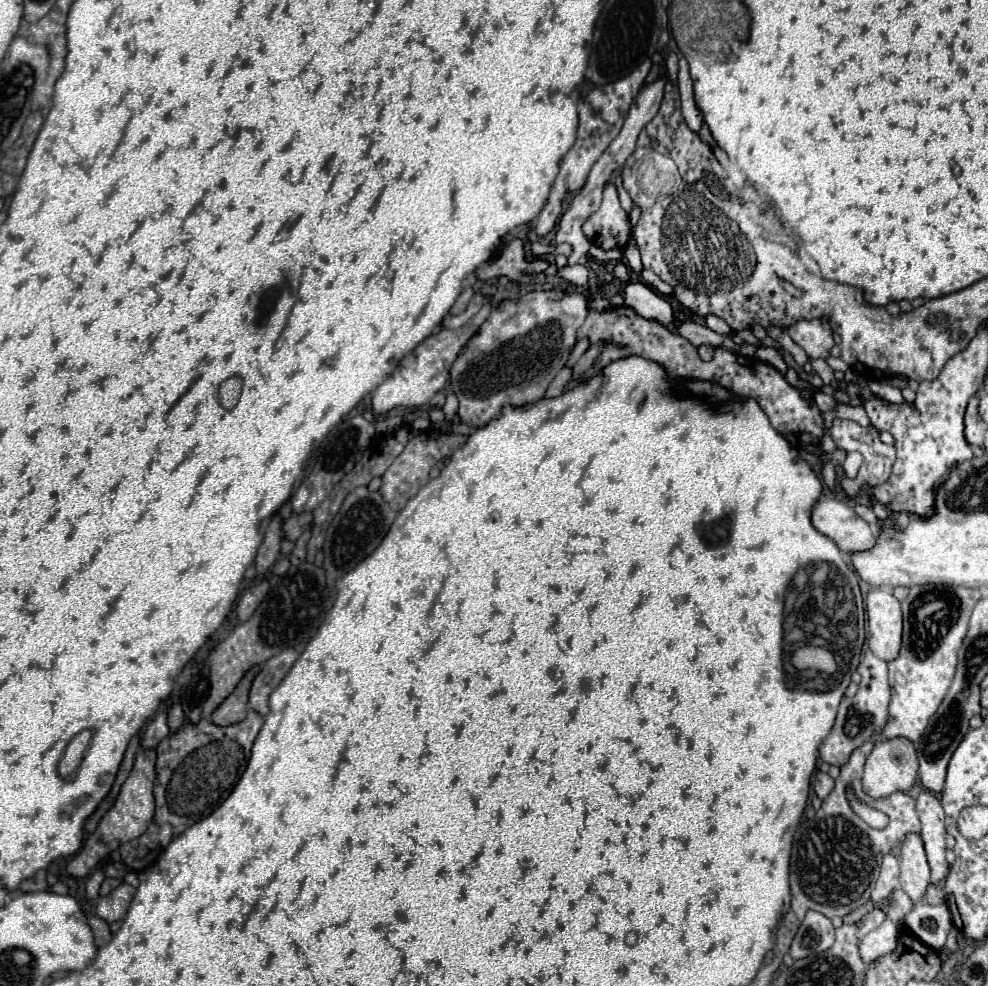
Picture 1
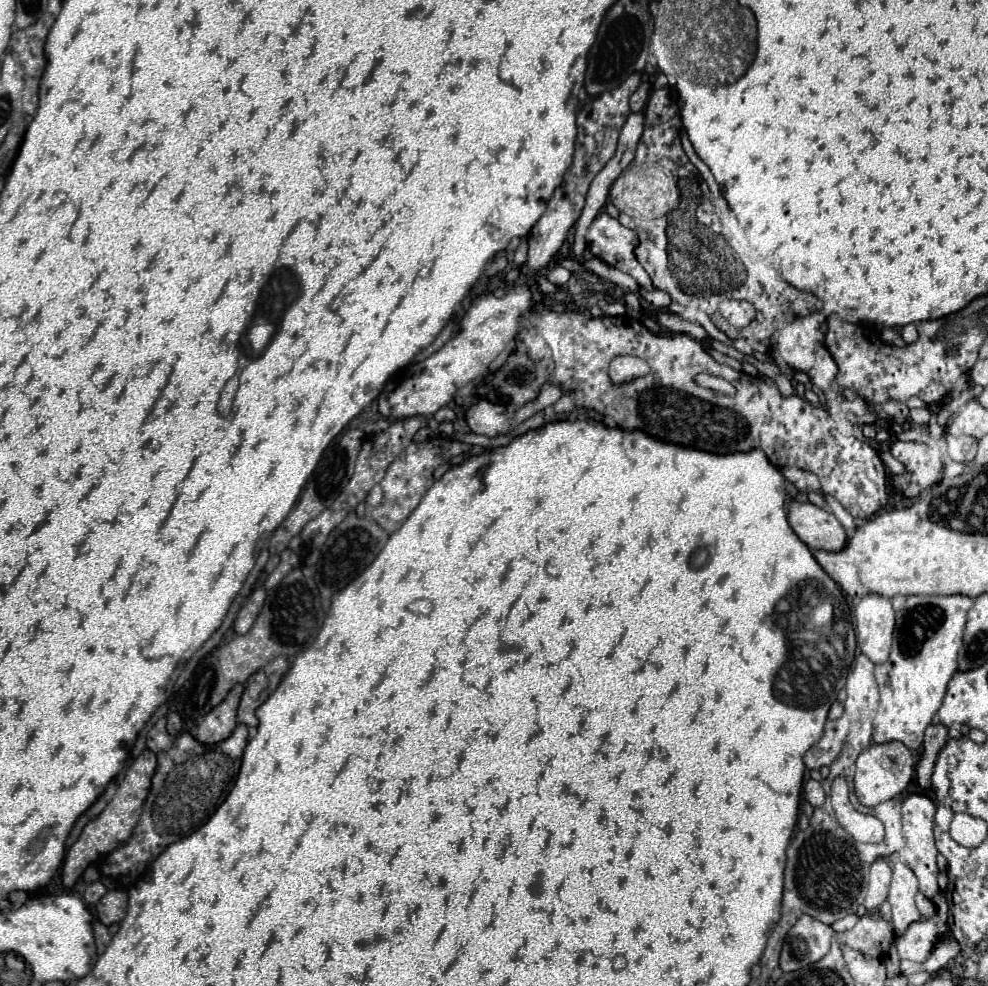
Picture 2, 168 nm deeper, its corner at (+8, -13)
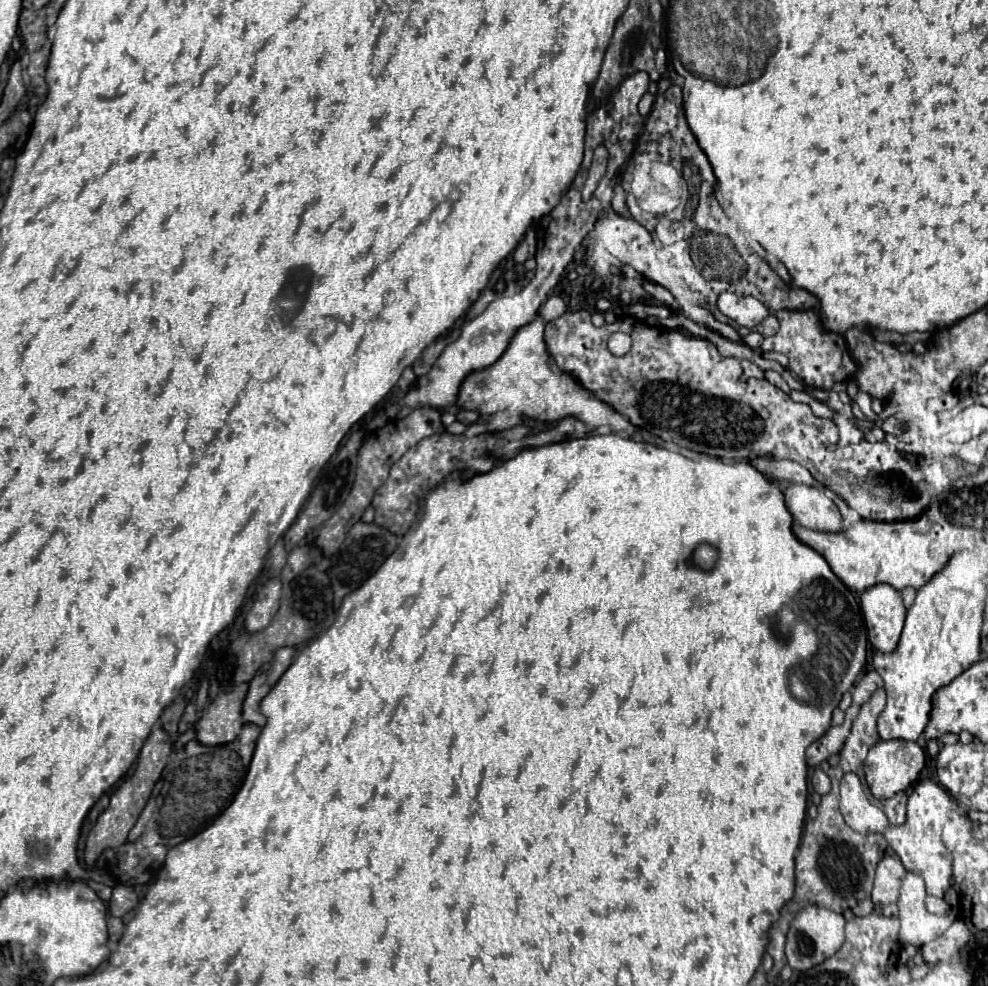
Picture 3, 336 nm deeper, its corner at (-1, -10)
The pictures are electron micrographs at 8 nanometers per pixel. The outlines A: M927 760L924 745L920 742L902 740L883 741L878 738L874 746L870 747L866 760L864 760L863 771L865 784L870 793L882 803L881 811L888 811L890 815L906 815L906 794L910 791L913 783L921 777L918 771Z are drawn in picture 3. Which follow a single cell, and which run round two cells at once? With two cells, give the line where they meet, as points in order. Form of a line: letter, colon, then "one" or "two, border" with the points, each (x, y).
A: two, border (907, 792), (898, 792), (889, 798), (878, 801)

